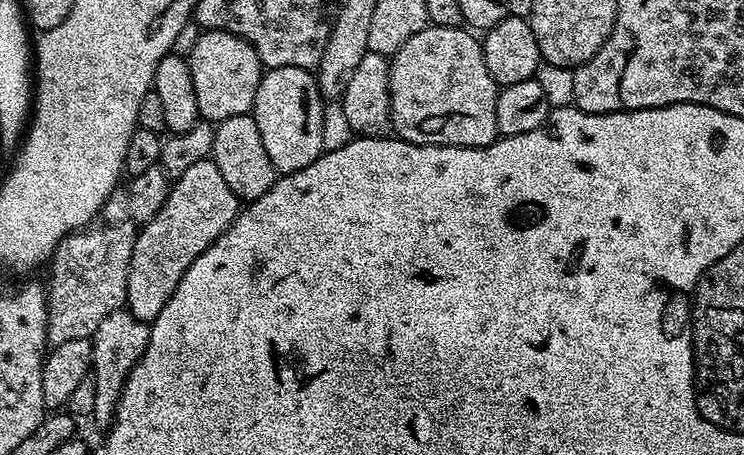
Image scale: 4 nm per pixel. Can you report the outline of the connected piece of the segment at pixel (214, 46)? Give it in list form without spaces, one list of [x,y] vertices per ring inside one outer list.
[[[204,30],[186,59],[193,75],[198,110],[203,119],[219,122],[251,113],[254,94],[258,94],[262,65],[250,42],[222,30]]]

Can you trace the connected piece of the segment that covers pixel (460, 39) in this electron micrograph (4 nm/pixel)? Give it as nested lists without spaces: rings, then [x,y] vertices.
[[[467,27],[422,29],[402,42],[388,65],[392,132],[411,144],[484,148],[498,138],[498,85],[486,70],[484,45]]]

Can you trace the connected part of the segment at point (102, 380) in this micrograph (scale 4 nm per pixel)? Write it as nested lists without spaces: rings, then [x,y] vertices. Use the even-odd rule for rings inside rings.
[[[127,307],[115,308],[106,318],[102,318],[102,326],[98,326],[96,333],[90,337],[92,341],[92,370],[90,378],[96,385],[94,386],[94,410],[91,419],[97,420],[103,426],[111,425],[116,419],[116,403],[124,397],[124,384],[128,380],[128,375],[137,362],[142,358],[142,354],[148,345],[148,339],[152,333],[151,327],[145,321],[134,318],[134,314],[129,312]]]

